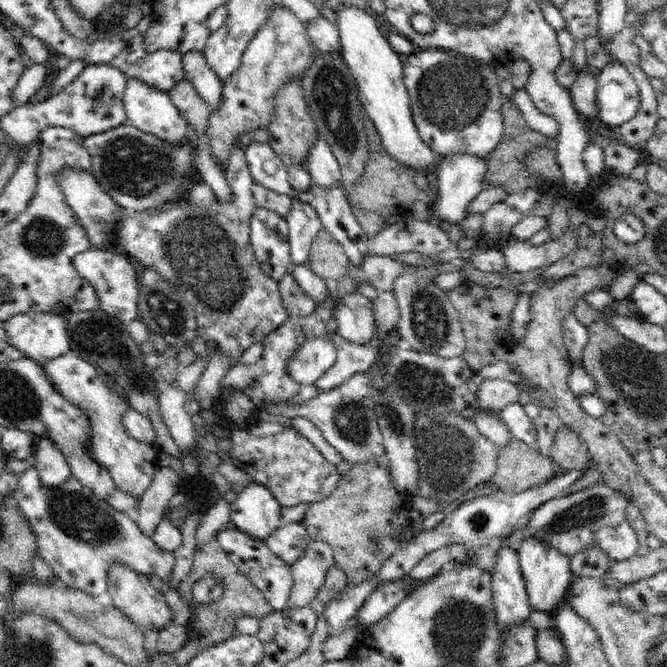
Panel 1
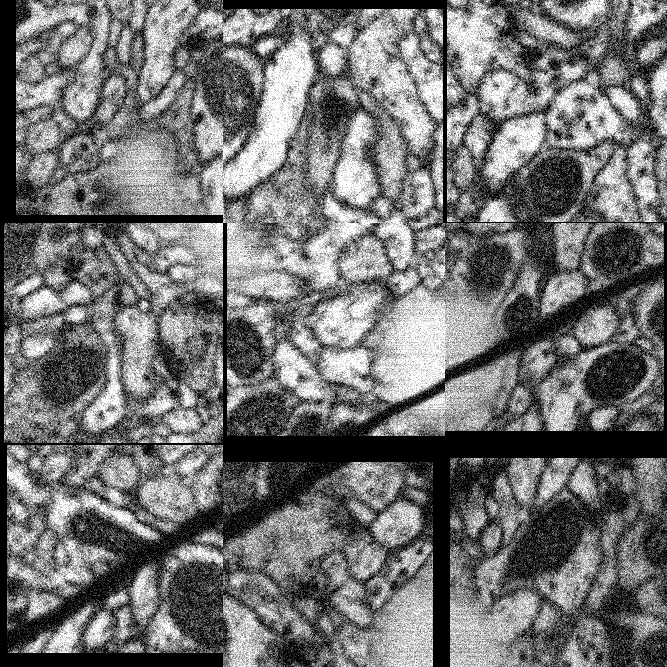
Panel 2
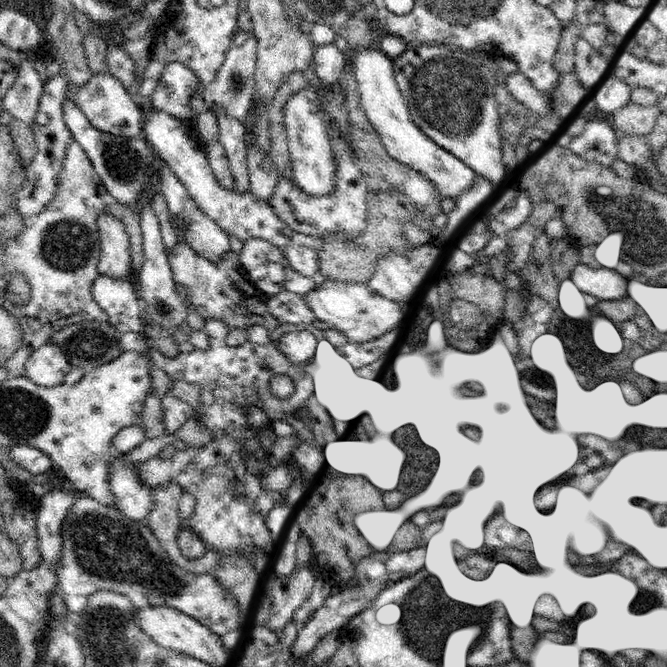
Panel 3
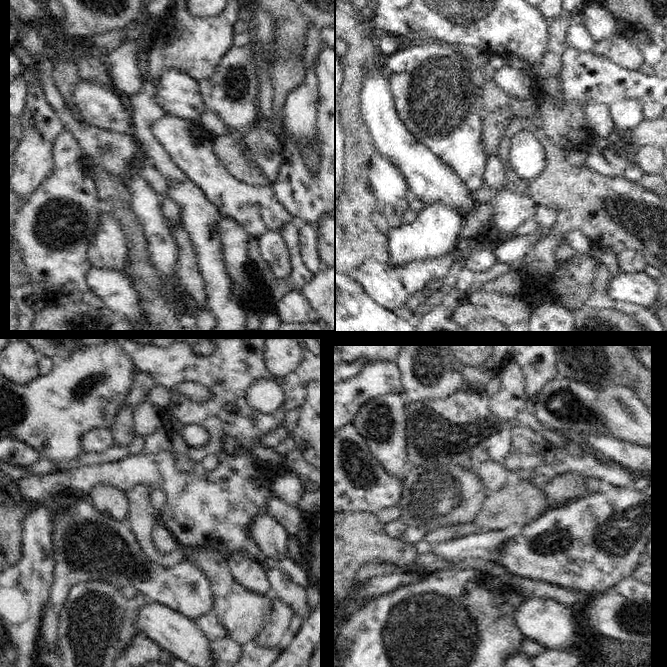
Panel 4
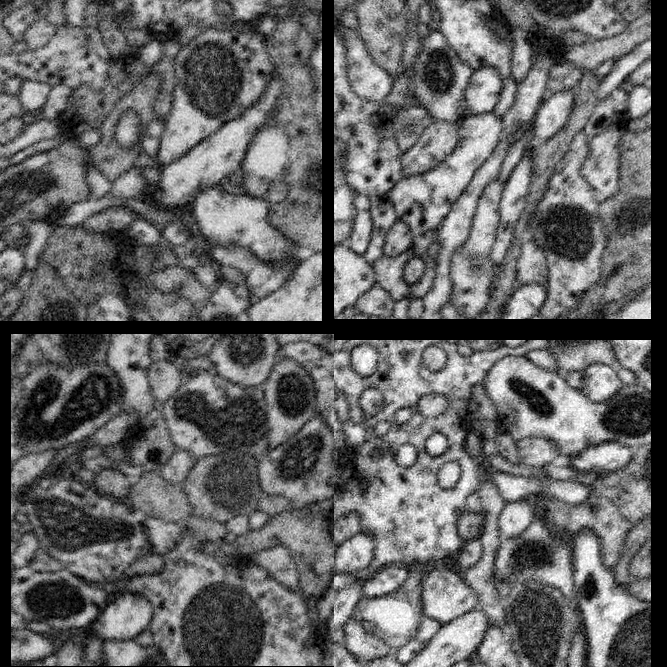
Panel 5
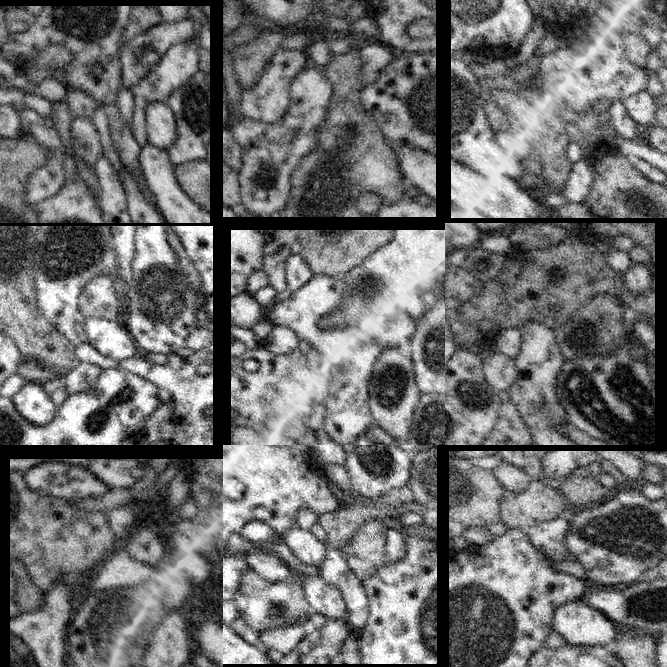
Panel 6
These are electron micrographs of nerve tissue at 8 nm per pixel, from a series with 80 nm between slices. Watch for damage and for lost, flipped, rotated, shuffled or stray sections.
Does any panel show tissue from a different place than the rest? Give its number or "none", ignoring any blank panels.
none

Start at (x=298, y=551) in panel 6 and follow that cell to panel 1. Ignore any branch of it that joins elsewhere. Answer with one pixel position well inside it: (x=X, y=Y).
(x=258, y=514)

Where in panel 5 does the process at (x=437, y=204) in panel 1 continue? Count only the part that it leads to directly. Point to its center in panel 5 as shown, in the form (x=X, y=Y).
(x=240, y=222)

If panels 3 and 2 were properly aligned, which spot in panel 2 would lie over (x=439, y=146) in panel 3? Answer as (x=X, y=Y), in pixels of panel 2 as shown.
(x=236, y=155)

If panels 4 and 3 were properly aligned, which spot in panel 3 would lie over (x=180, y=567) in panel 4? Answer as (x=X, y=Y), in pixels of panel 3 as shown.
(x=212, y=579)

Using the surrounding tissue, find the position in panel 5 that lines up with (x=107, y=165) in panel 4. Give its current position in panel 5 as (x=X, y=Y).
(x=544, y=165)

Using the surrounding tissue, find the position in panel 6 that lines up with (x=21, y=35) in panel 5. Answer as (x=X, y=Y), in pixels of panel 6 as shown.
(x=653, y=46)

